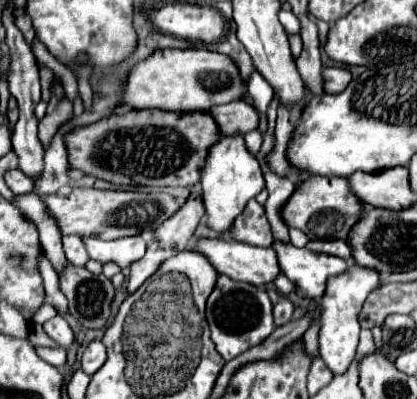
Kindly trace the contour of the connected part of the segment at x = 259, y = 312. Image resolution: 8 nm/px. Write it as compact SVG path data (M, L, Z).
M218 276L216 288L206 304L206 320L212 330L212 342L224 360L232 360L244 350L266 340L274 330L272 320L272 302L264 288L258 288L248 282L236 282L228 276Z

